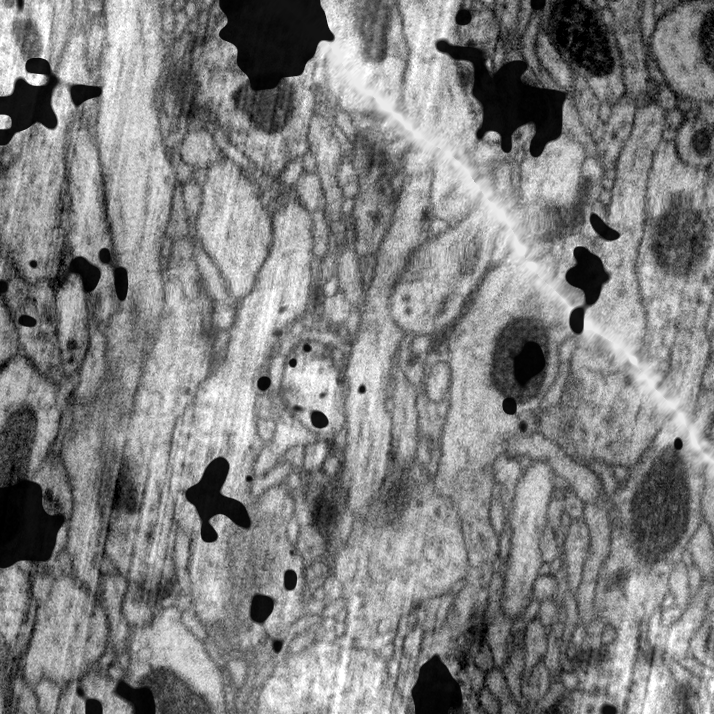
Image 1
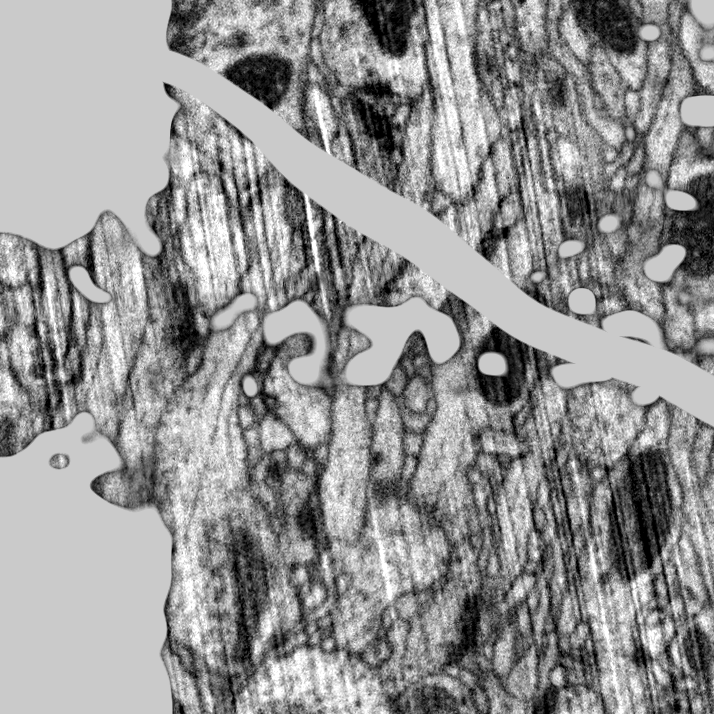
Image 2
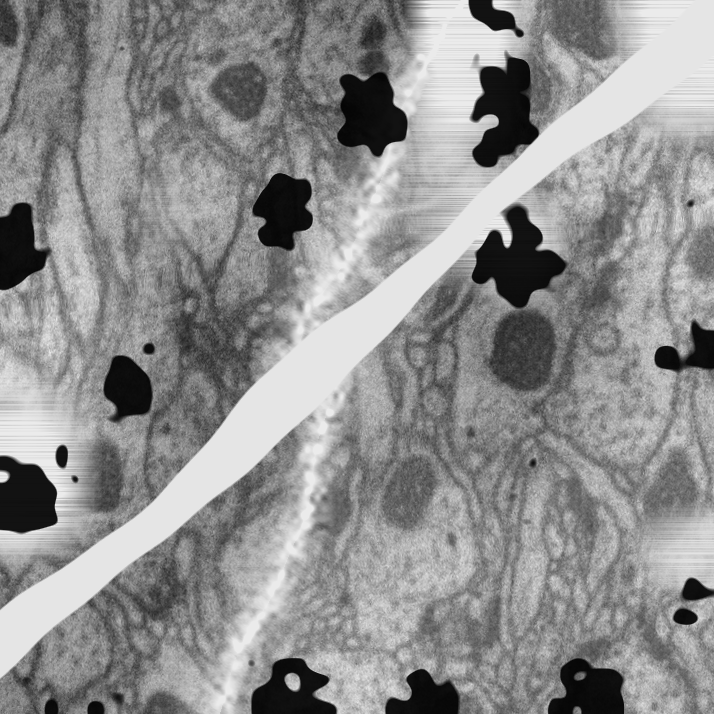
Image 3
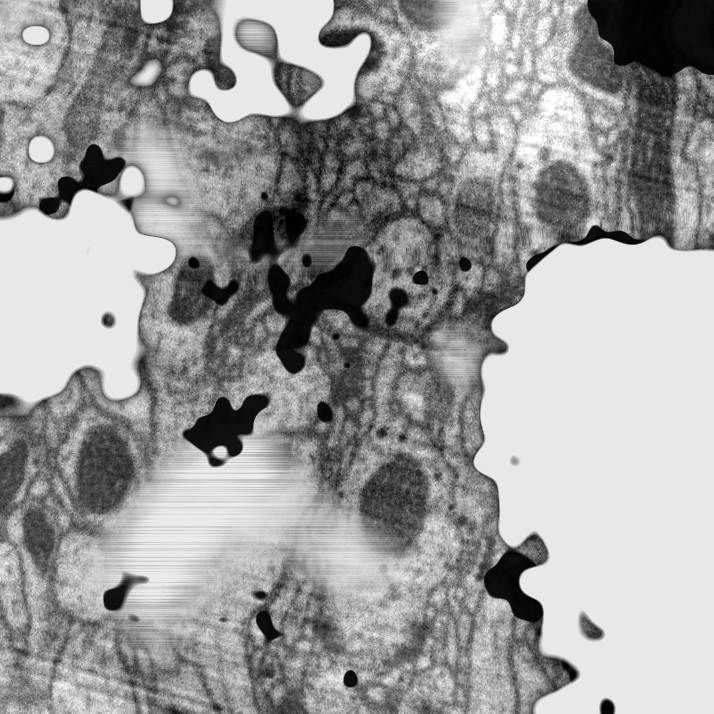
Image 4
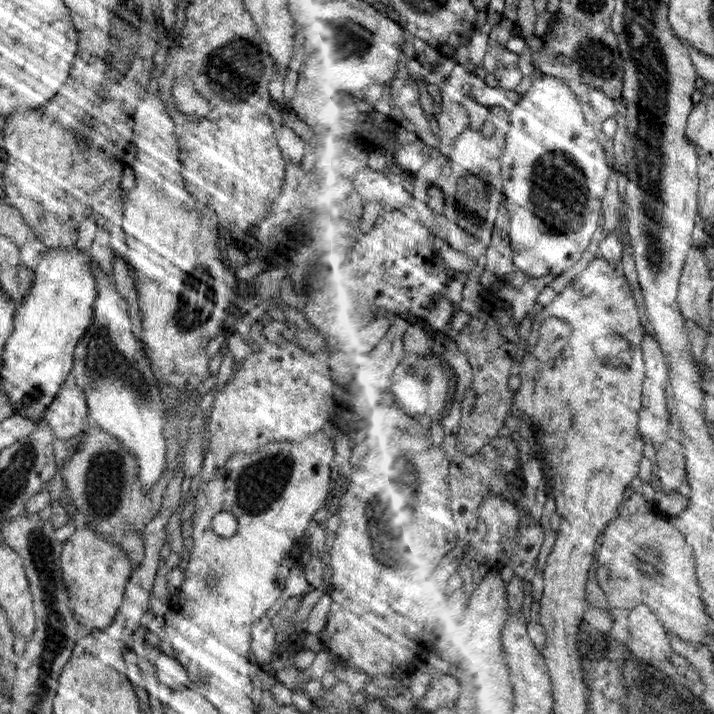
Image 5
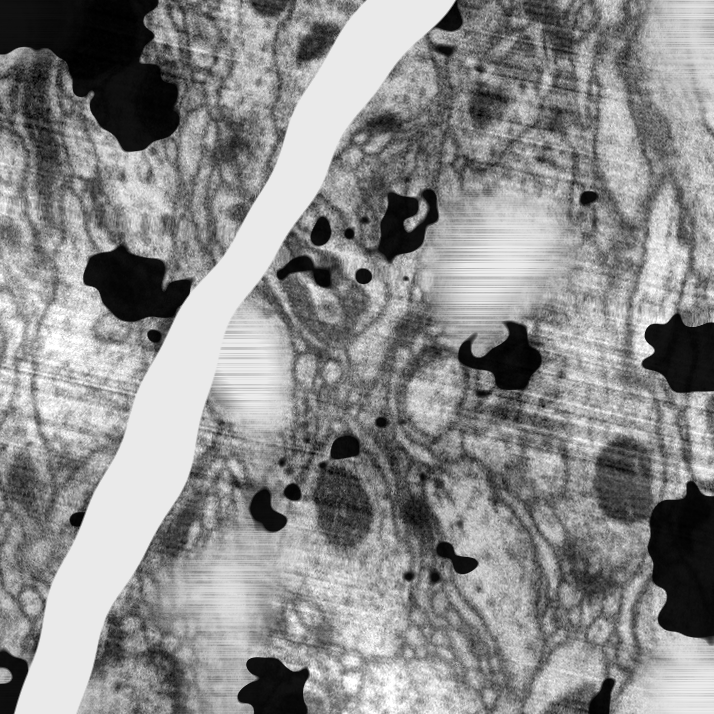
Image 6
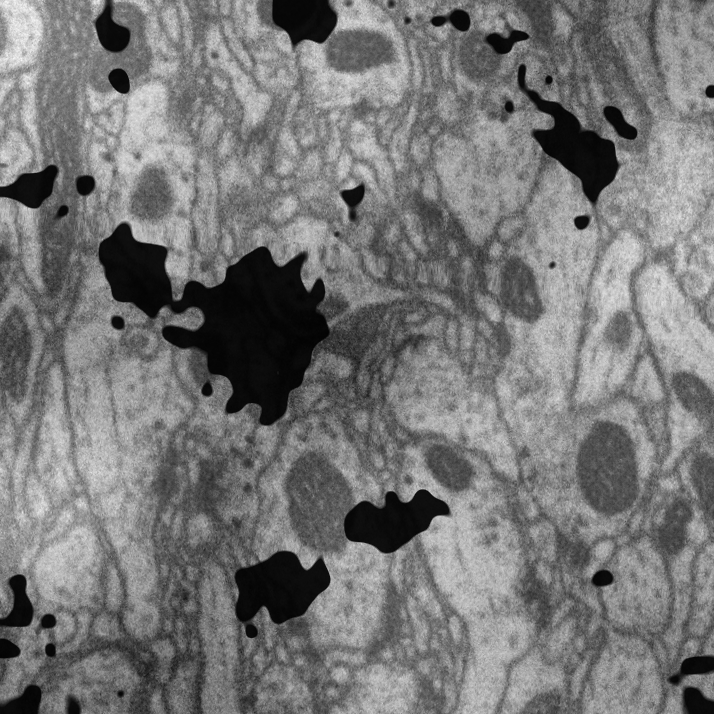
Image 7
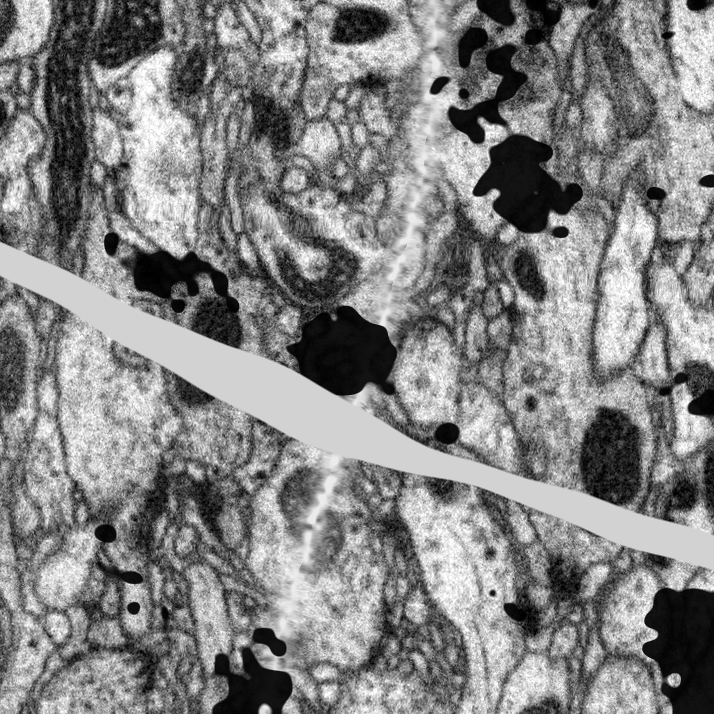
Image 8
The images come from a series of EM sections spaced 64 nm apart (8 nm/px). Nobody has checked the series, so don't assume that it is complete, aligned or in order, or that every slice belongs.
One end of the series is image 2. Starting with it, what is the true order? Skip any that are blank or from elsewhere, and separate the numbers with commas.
2, 1, 3, 6, 8, 7, 4, 5

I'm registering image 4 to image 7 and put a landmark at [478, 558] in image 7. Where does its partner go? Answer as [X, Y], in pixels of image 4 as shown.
[235, 558]

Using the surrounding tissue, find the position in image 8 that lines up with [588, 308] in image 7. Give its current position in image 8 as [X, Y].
[596, 294]

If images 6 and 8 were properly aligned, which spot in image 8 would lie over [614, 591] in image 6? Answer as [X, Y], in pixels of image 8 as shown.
[584, 597]

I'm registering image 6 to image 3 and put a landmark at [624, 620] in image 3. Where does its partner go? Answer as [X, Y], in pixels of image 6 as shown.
[131, 632]

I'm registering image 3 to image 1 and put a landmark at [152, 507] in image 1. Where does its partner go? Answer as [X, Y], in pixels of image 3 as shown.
[127, 500]

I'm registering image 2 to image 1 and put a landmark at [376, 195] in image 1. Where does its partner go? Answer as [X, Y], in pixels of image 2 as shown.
[378, 166]

